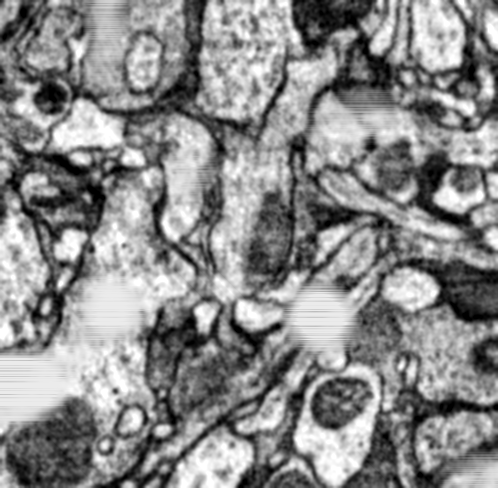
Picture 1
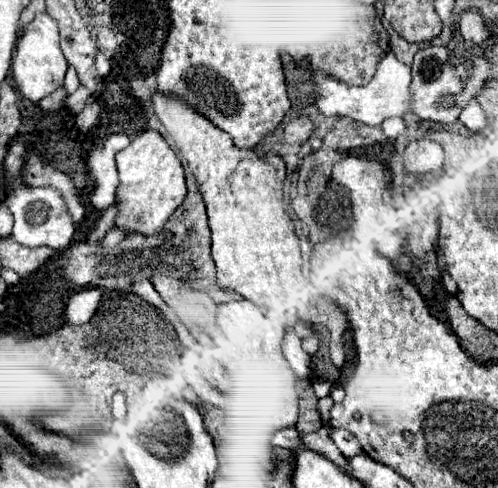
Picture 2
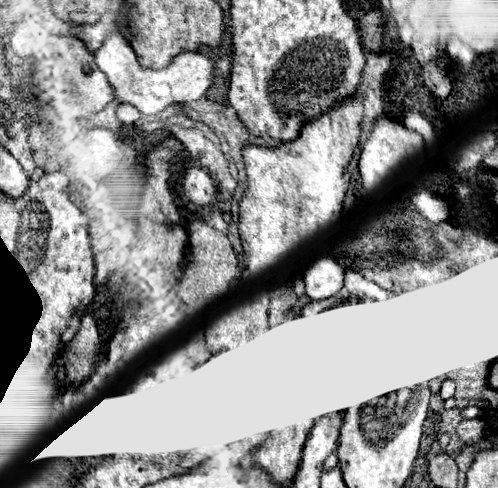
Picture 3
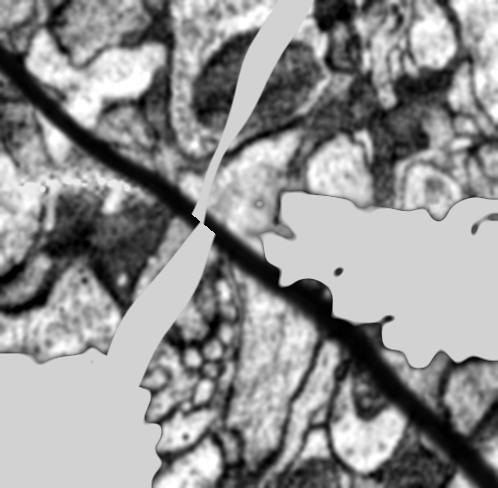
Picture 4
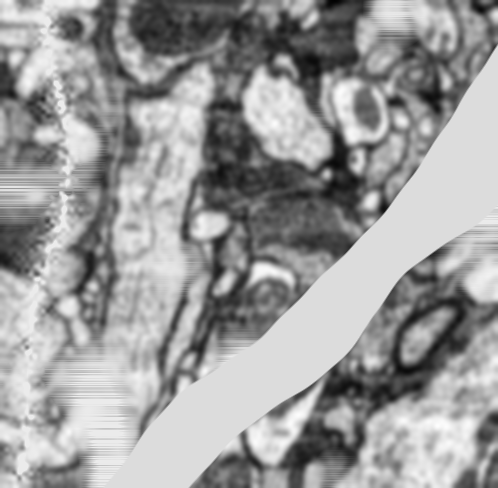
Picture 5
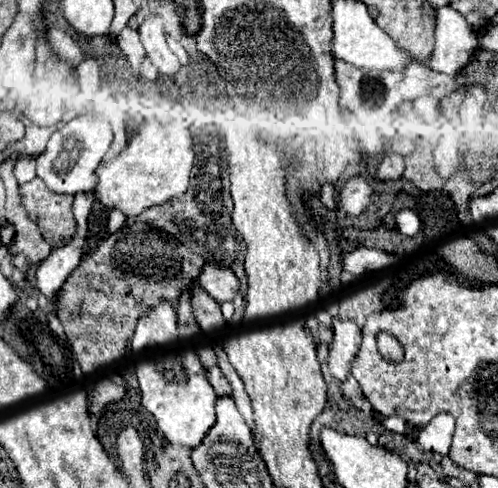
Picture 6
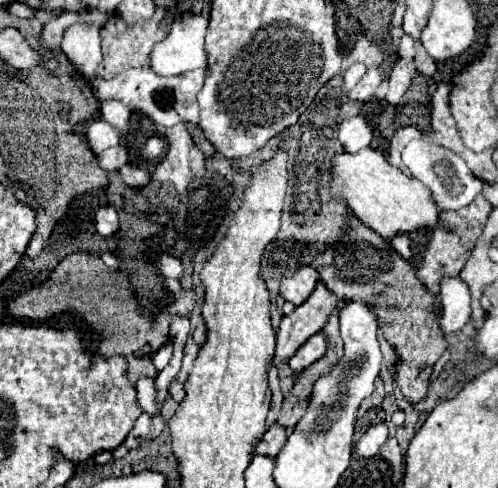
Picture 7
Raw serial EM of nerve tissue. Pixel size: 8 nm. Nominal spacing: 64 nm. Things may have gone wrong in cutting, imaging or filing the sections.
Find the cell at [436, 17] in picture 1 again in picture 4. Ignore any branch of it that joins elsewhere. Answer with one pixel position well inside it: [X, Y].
[433, 40]

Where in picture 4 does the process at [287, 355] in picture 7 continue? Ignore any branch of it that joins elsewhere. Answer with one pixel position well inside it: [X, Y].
[316, 393]

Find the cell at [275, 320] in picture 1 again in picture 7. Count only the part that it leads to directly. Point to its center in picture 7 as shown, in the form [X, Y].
[297, 289]

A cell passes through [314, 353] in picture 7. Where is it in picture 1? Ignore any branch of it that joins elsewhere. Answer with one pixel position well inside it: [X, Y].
[334, 358]

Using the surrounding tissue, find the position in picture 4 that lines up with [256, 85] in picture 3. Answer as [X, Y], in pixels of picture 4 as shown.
[193, 89]

